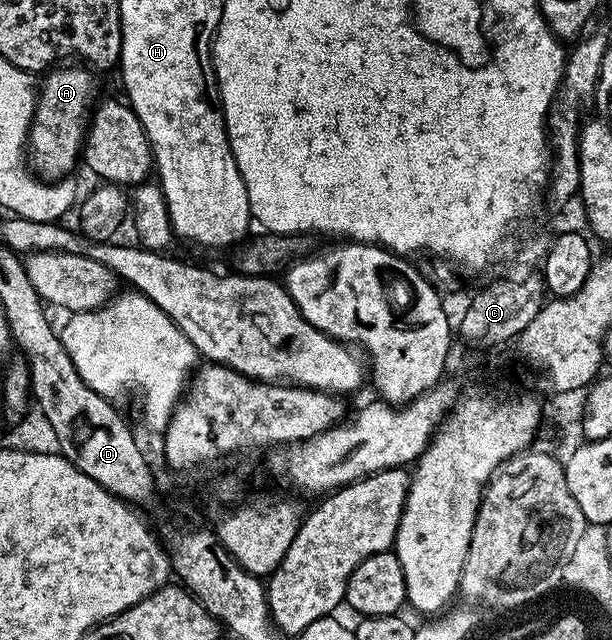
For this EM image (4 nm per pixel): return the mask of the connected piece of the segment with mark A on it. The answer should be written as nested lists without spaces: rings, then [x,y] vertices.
[[[55,66],[41,77],[36,92],[34,120],[30,124],[28,164],[39,180],[47,182],[67,179],[70,171],[80,164],[88,117],[99,99],[95,73],[89,67],[66,67],[70,66]]]

